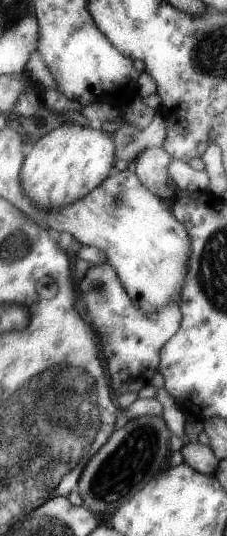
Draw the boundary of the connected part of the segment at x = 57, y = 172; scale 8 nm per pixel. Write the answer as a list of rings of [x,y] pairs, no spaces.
[[[71,123],[57,127],[34,143],[33,150],[25,156],[20,178],[24,192],[36,206],[43,210],[58,210],[84,198],[101,184],[109,176],[116,159],[116,142],[111,133],[102,131],[96,124],[80,126]]]

